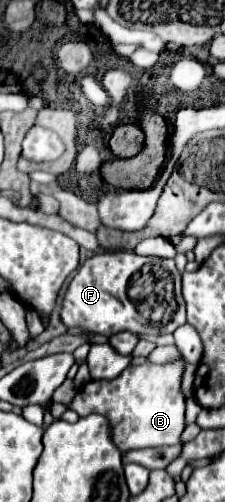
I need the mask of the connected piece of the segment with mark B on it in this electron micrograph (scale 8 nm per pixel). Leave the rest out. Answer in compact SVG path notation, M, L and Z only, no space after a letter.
M185 360L129 366L115 380L87 382L75 396L71 408L79 416L103 414L113 428L113 442L119 446L121 454L139 448L181 444L185 430L185 396L181 394L183 370Z

